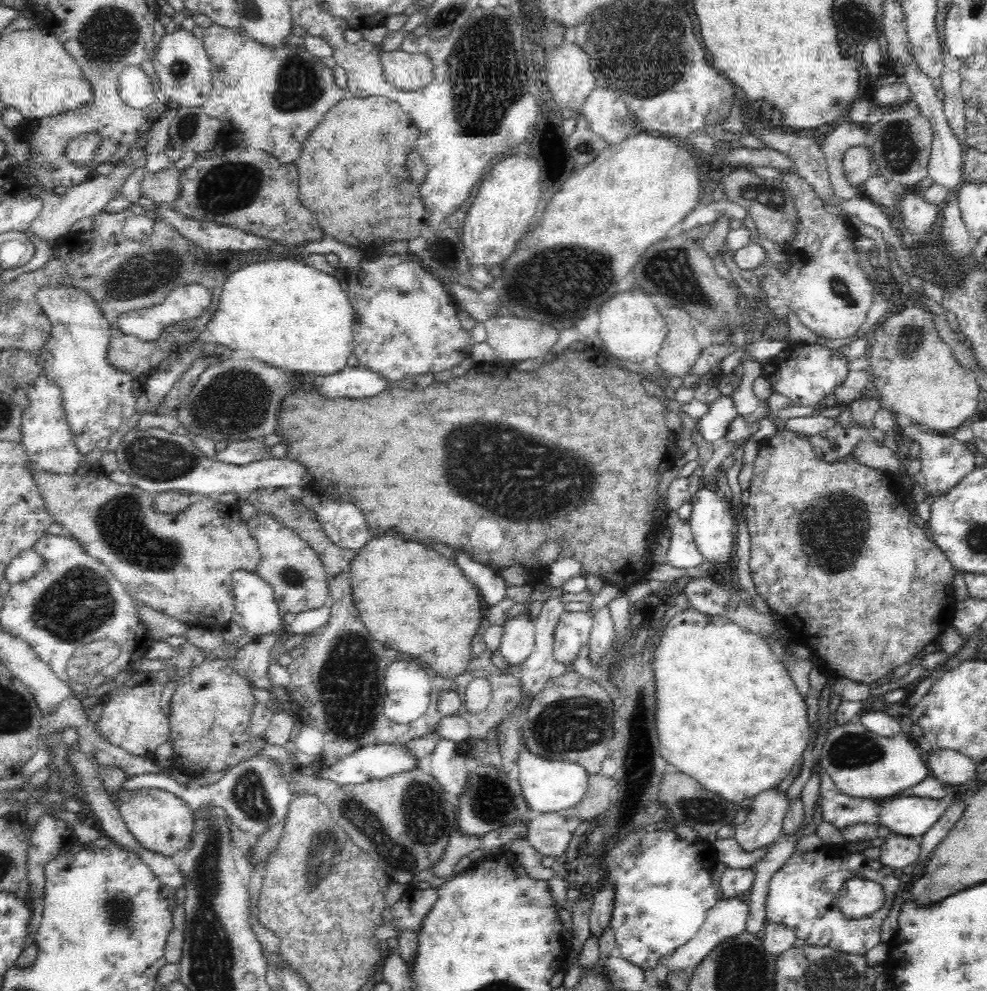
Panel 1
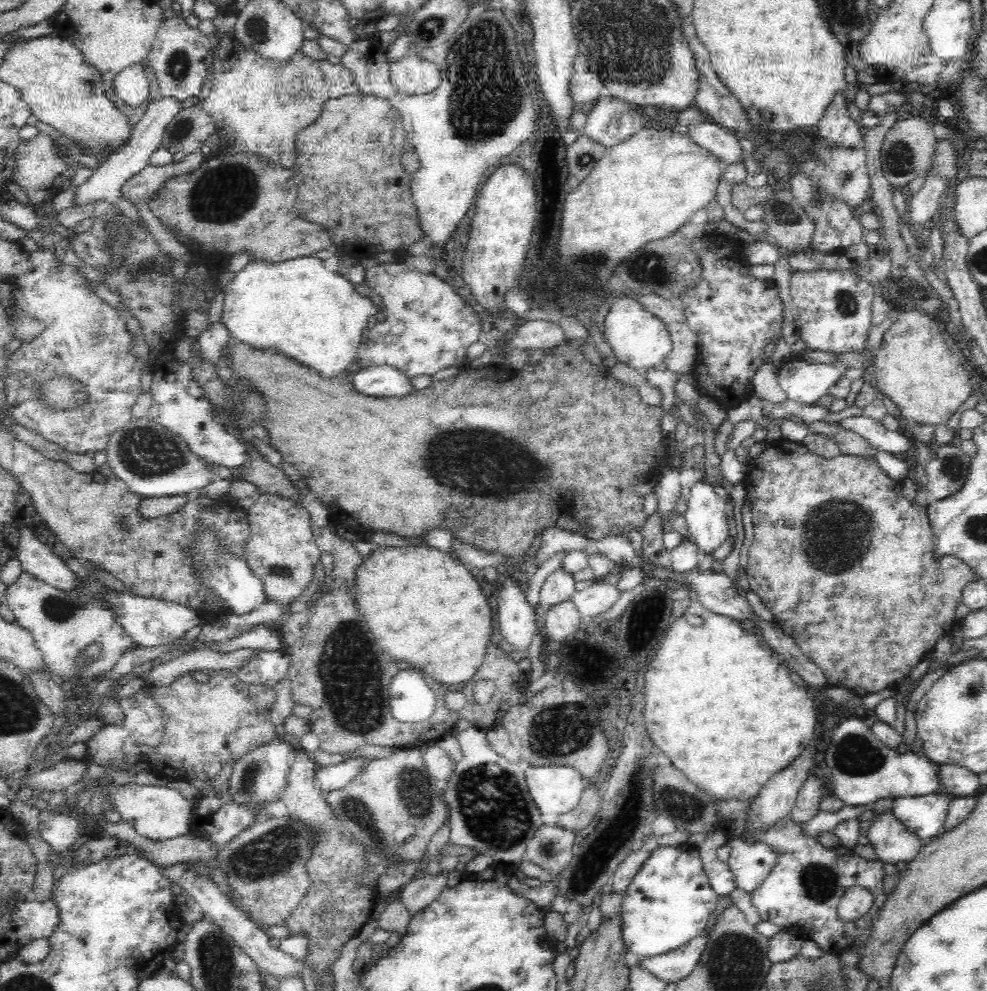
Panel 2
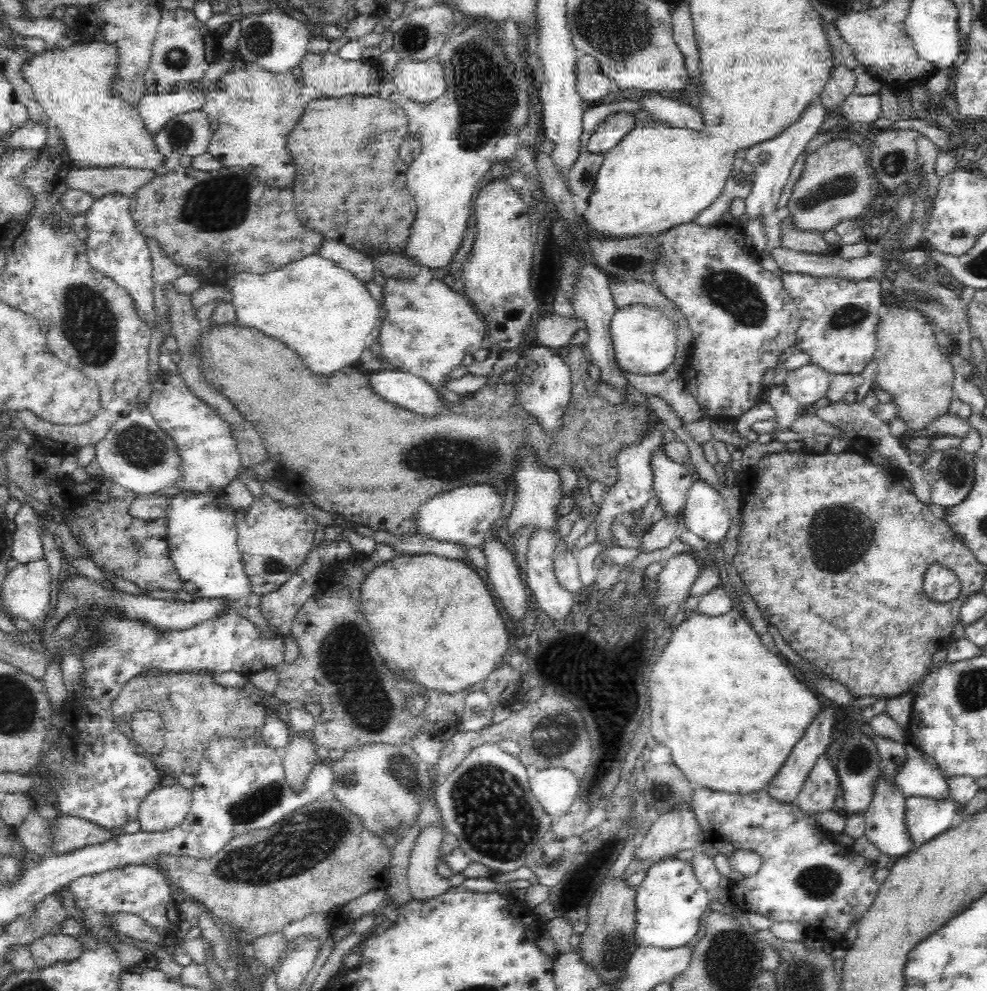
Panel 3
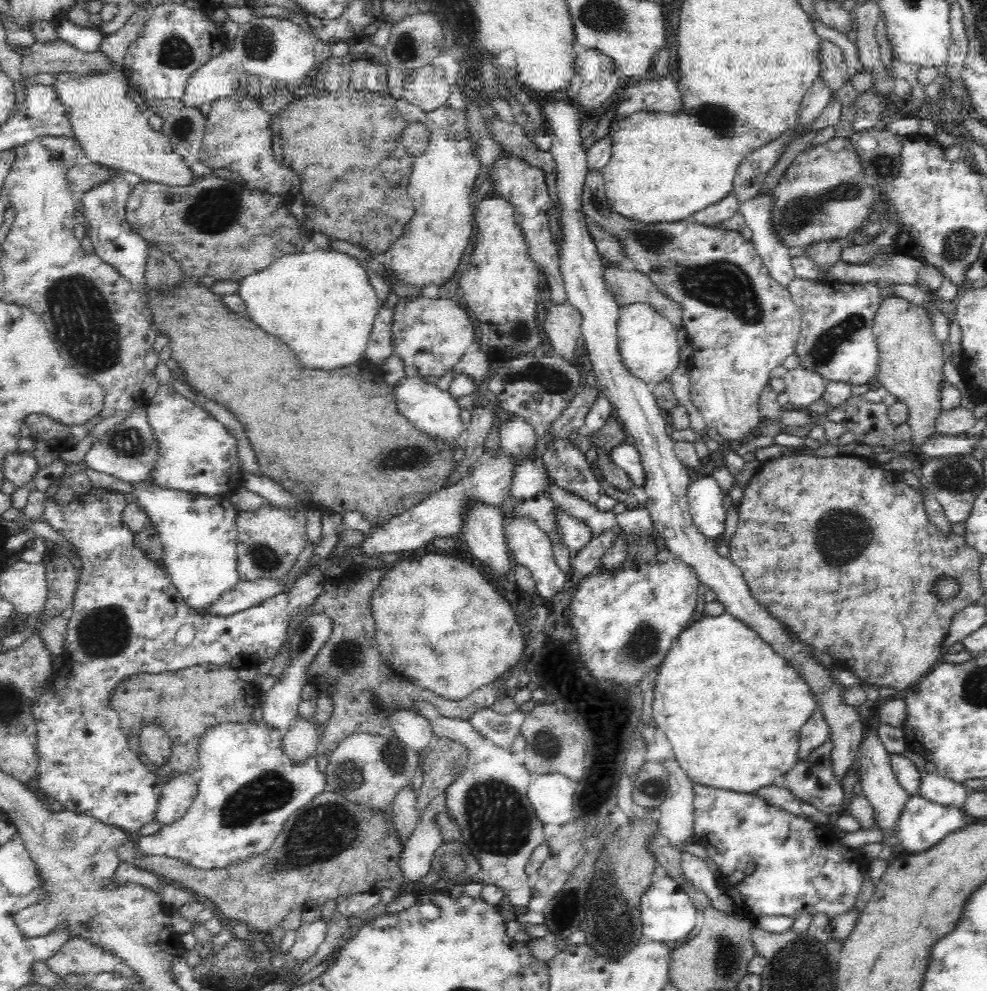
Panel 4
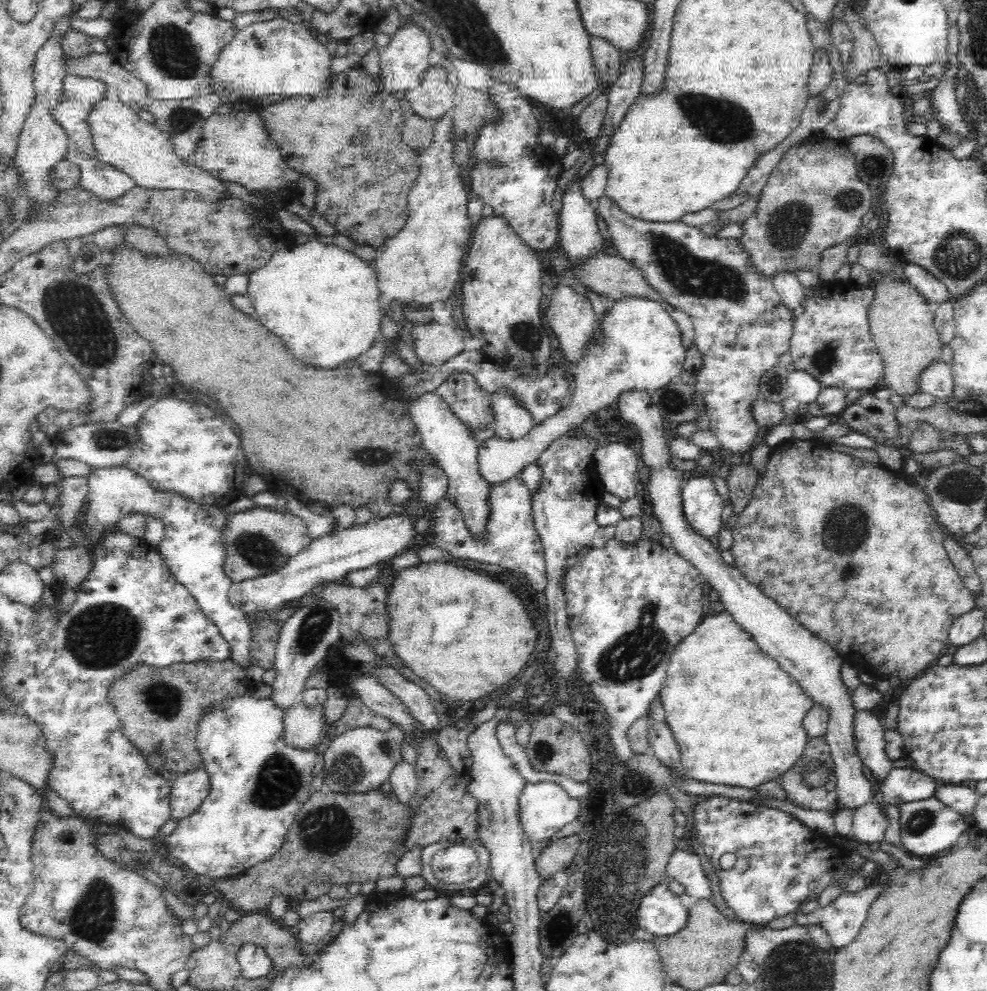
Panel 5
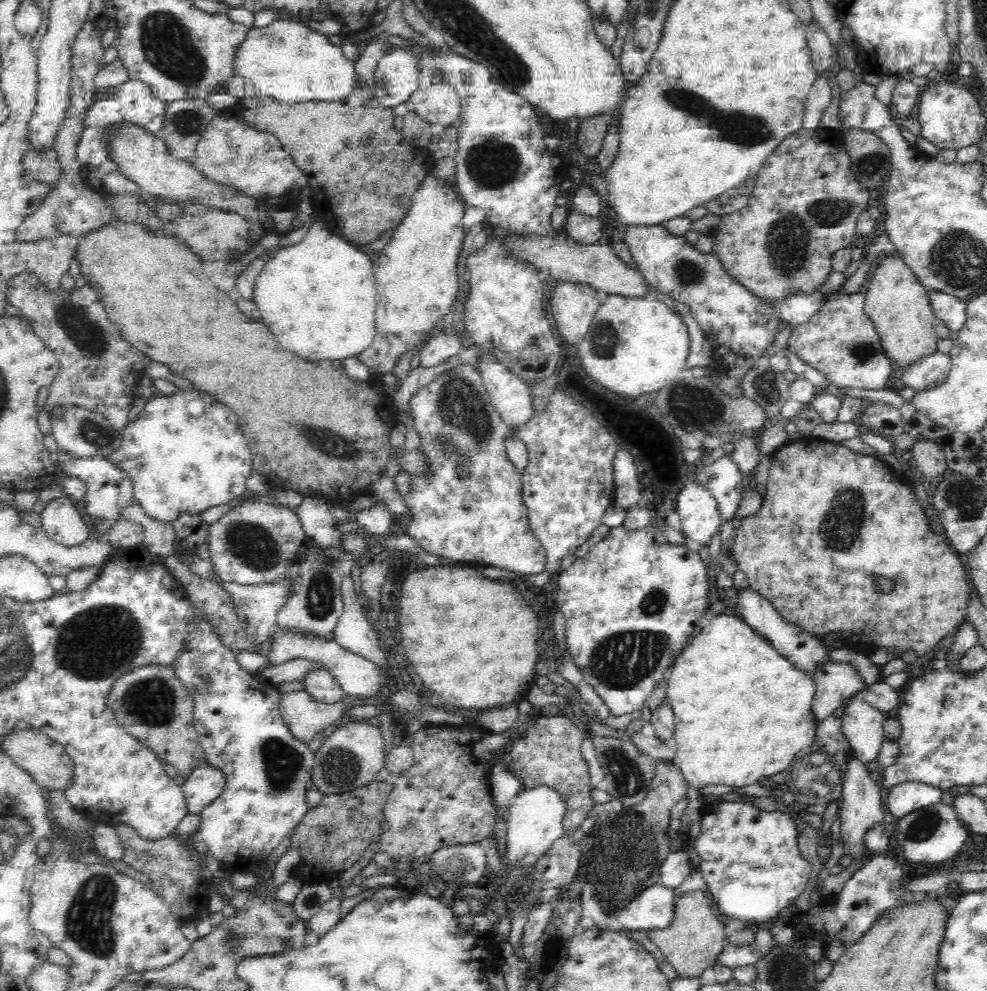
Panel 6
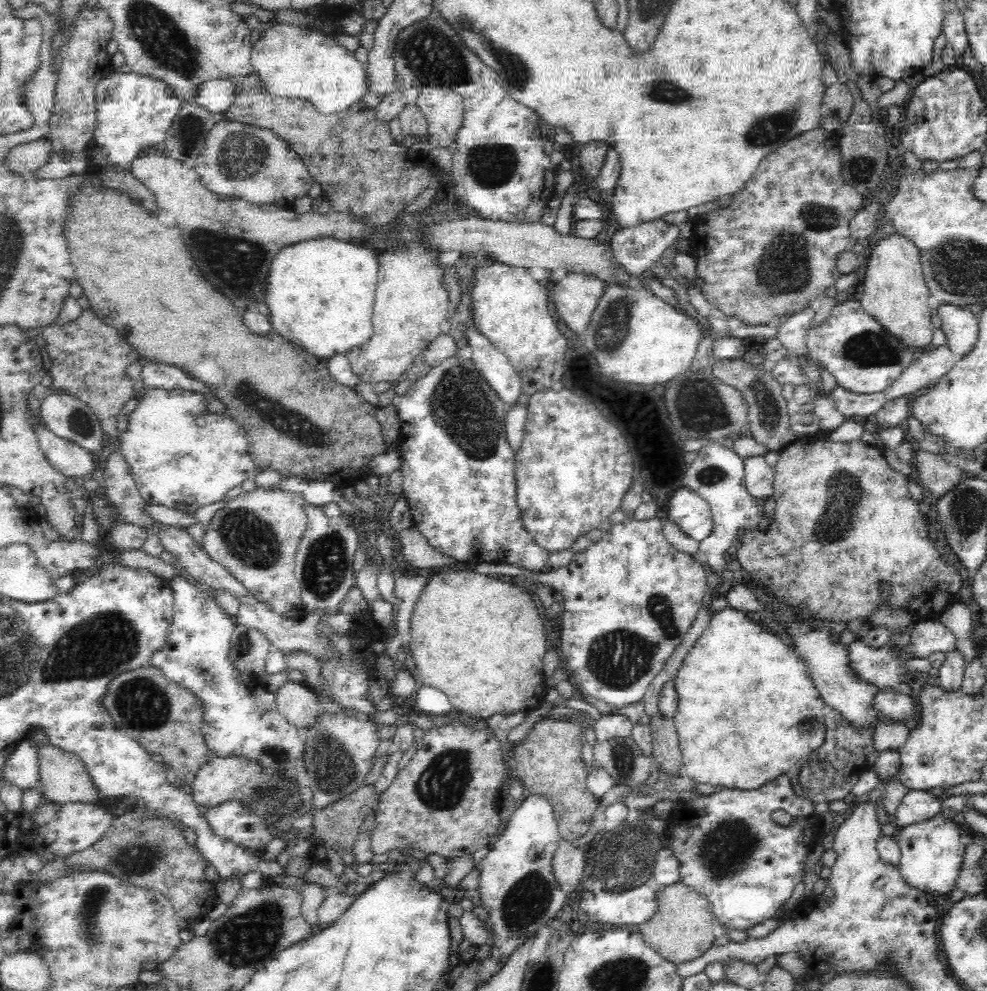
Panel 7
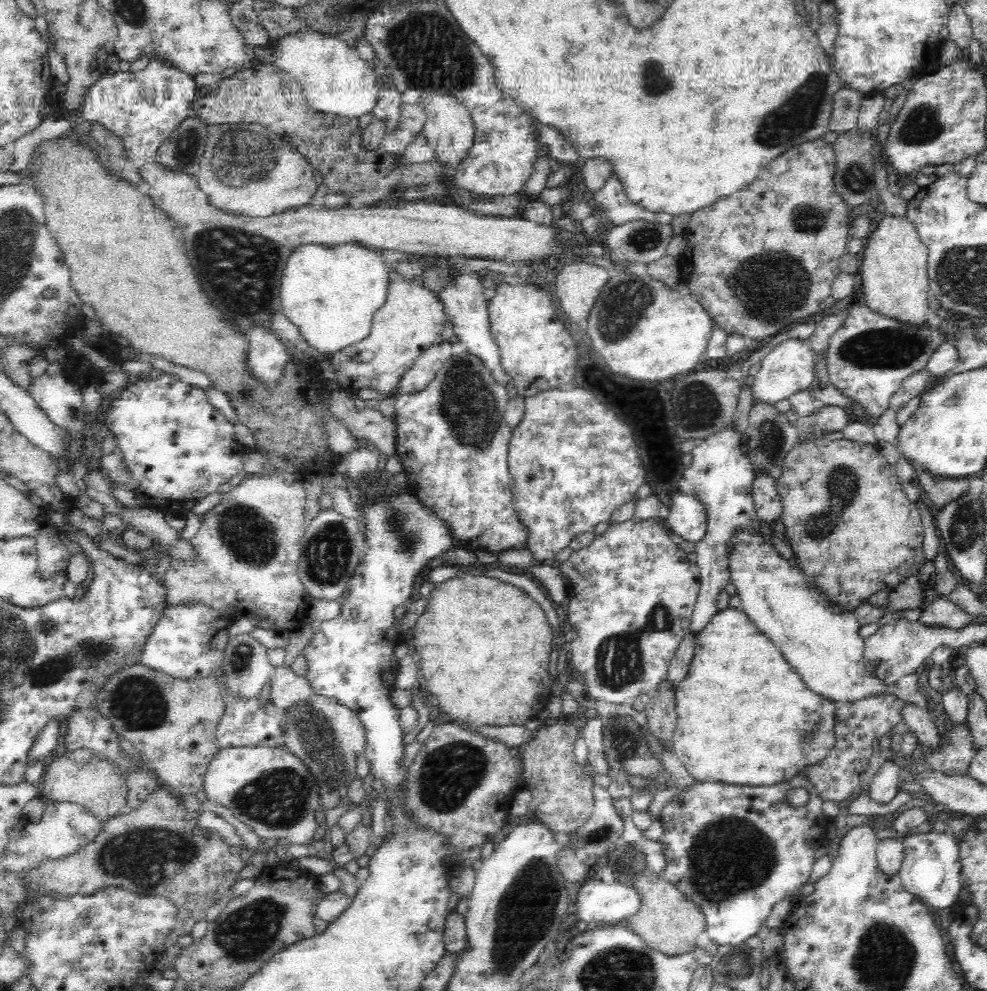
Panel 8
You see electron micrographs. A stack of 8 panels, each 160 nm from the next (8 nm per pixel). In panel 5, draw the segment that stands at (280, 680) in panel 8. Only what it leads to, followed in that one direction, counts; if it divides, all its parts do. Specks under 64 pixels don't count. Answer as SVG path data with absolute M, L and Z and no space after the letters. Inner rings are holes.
M301 699L283 709L283 716L286 743L298 750L313 750L329 726L323 705L308 707Z

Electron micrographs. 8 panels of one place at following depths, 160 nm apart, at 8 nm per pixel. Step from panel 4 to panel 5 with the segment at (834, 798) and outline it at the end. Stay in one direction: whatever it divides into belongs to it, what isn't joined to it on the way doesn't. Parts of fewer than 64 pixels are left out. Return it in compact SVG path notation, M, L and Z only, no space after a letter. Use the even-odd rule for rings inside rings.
M816 736L816 738L809 740L800 759L789 771L780 775L780 780L778 781L786 792L787 799L790 802L799 804L806 809L826 809L832 812L834 805L837 803L837 791L827 790L826 782L828 777L827 770L833 770L834 767L832 754L830 753L825 736Z

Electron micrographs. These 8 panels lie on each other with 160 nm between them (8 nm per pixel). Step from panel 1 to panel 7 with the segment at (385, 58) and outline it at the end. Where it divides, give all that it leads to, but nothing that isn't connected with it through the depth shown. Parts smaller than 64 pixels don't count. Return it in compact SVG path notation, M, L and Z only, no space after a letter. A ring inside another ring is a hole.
M428 86L416 105L427 120L427 134L437 136L442 148L453 147L464 120L463 98L453 90Z

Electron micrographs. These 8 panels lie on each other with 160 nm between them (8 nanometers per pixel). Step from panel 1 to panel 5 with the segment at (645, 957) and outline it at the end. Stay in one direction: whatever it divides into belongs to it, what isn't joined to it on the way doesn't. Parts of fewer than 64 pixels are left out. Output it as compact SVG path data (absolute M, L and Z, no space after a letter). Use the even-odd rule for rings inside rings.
M662 881L641 898L636 924L656 936L670 936L684 926L687 916L687 908L680 902L680 897Z

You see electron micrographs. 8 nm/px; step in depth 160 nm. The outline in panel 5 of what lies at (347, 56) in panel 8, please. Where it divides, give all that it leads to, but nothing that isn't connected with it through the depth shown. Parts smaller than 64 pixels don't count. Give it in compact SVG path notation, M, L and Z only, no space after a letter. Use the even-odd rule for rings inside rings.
M284 18L270 22L250 24L238 29L236 36L223 48L223 52L212 68L212 92L228 88L230 91L244 90L252 96L312 96L330 90L332 84L332 52L318 41L317 36L301 24L295 24Z

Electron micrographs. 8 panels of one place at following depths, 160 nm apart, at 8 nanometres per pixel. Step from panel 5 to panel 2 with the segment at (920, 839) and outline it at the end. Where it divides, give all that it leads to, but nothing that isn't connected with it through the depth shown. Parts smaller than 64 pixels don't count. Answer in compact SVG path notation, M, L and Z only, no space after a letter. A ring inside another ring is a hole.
M943 791L918 797L901 797L893 802L892 811L907 826L907 829L918 838L932 838L942 832L946 822L949 804L954 798Z

